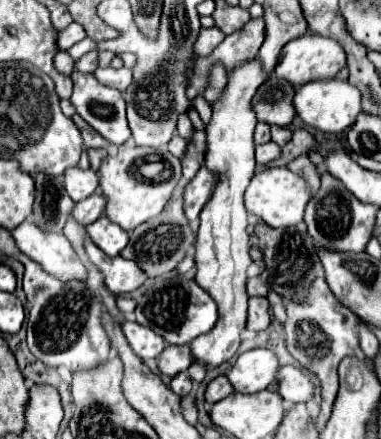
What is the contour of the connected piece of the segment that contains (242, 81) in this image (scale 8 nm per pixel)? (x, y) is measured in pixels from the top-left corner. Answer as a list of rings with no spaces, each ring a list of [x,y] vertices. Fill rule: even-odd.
[[[257,58],[233,70],[227,78],[227,88],[219,104],[213,106],[213,118],[207,124],[207,150],[205,166],[217,174],[217,186],[209,202],[201,210],[201,226],[197,232],[195,244],[195,282],[211,294],[219,306],[219,320],[209,334],[199,336],[191,342],[191,352],[195,362],[205,364],[207,368],[217,368],[223,362],[229,362],[239,350],[239,332],[247,322],[247,266],[249,258],[249,238],[247,238],[247,212],[243,206],[243,192],[255,176],[255,142],[253,130],[257,124],[253,110],[253,96],[257,88],[265,82],[265,72],[257,66]]]

